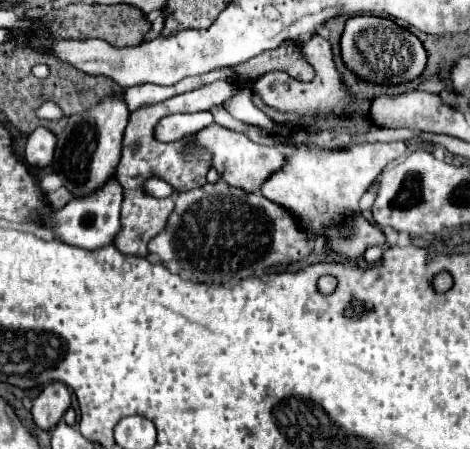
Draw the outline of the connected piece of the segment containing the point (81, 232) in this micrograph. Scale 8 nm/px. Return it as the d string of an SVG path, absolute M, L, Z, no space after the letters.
M112 177L102 189L90 197L74 197L70 199L62 209L56 213L50 213L44 217L42 225L50 227L52 231L58 233L60 241L82 247L82 249L98 249L104 245L110 245L120 229L120 205L122 205L124 189L118 183L116 177Z

